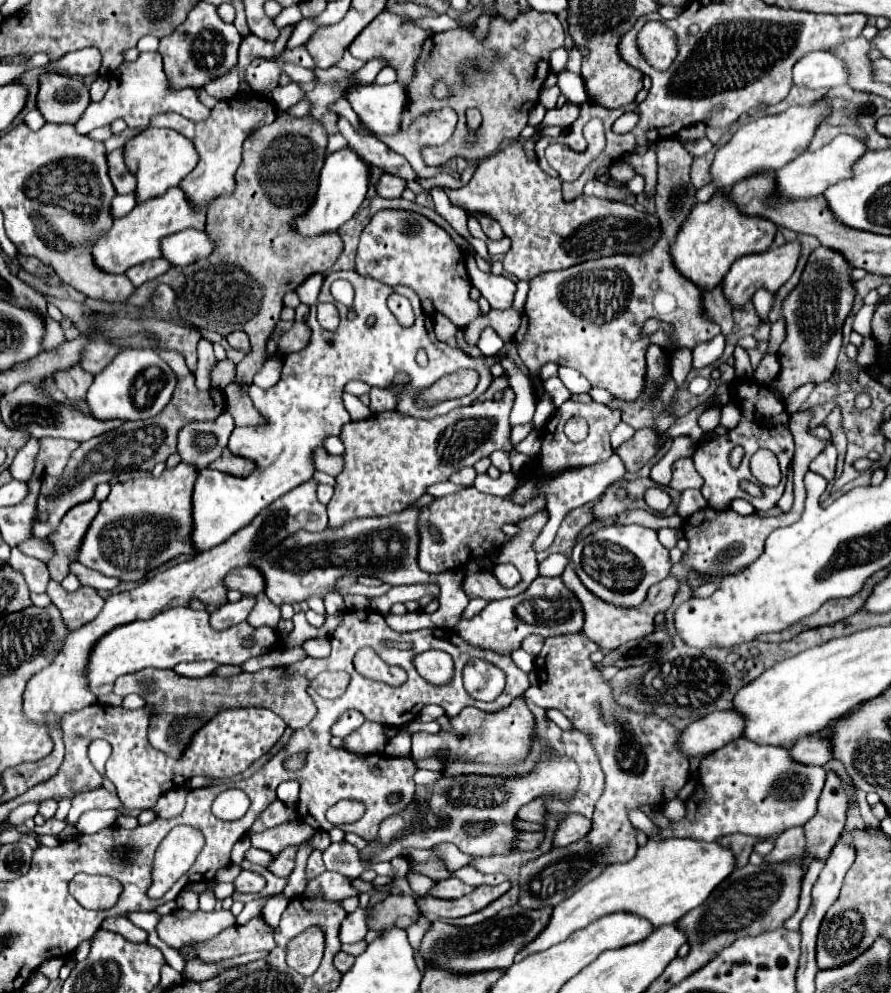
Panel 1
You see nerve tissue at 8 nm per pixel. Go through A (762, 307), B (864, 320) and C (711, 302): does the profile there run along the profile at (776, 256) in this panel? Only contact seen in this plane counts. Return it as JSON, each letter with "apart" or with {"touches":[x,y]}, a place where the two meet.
{"A":{"touches":[760,289]},"B":"apart","C":{"touches":[726,298]}}

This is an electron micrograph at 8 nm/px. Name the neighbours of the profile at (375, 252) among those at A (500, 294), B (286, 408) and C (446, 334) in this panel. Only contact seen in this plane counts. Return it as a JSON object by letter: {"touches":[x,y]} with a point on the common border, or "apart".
{"A":{"touches":[467,271]},"B":{"touches":[389,284]},"C":{"touches":[447,317]}}

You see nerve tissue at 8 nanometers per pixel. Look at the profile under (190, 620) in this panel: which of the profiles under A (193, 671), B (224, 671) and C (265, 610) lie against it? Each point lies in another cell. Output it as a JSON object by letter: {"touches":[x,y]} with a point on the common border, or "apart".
{"A":{"touches":[197,661]},"B":{"touches":[230,663]},"C":{"touches":[260,625]}}

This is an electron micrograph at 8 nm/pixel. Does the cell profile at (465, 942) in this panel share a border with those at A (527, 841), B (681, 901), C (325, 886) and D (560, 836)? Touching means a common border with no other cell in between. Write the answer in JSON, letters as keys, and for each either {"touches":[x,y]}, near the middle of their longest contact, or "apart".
{"A":"apart","B":{"touches":[536,935]},"C":"apart","D":"apart"}

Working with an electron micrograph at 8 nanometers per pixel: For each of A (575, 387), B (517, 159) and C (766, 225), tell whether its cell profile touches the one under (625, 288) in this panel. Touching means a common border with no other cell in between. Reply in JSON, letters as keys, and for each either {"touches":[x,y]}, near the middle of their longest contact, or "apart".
{"A":{"touches":[578,371]},"B":{"touches":[596,259]},"C":{"touches":[679,272]}}

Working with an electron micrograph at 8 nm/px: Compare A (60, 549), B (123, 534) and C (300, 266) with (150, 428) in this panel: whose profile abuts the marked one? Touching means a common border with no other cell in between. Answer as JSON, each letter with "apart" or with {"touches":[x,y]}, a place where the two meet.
{"A":{"touches":[66,513]},"B":{"touches":[143,470]},"C":{"touches":[226,400]}}

